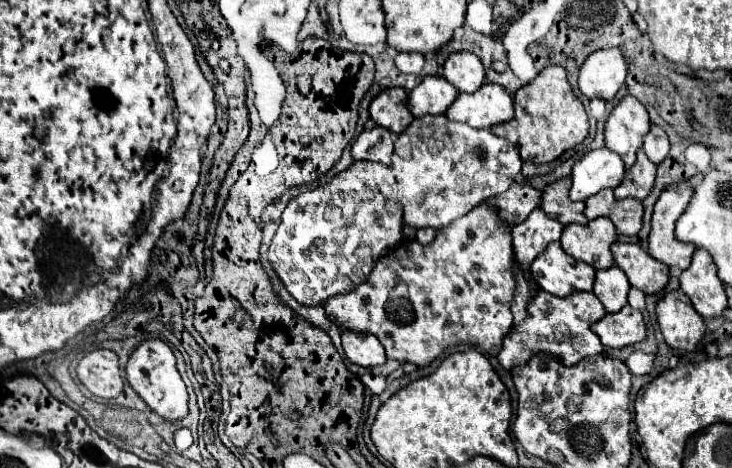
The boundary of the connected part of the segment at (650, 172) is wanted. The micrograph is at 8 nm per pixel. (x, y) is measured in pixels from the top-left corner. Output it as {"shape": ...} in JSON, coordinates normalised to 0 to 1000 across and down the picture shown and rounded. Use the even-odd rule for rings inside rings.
{"shape":[[[874,318],[869,348],[855,365],[850,391],[839,404],[839,421],[842,425],[866,421],[866,425],[877,429],[880,421],[888,417],[888,408],[893,400],[893,382],[896,382],[896,353]]]}

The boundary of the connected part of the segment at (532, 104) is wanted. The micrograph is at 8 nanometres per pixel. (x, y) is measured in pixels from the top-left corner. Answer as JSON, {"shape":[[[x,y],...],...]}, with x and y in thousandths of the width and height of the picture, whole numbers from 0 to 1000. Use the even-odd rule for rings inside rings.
{"shape":[[[762,139],[740,147],[732,169],[702,203],[702,254],[672,271],[672,284],[708,314],[710,335],[724,348],[751,348],[770,323],[795,306],[803,288],[803,250],[795,220],[781,199],[773,152]]]}

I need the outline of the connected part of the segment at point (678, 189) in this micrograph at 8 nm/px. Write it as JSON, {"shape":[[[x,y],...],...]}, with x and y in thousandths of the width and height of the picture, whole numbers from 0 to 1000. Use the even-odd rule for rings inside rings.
{"shape":[[[926,391],[910,400],[896,438],[891,459],[891,494],[885,506],[885,541],[896,558],[913,566],[913,571],[943,571],[943,553],[948,541],[948,524],[929,519],[921,502],[921,476],[934,455],[940,429],[943,429],[945,404],[943,391]]]}

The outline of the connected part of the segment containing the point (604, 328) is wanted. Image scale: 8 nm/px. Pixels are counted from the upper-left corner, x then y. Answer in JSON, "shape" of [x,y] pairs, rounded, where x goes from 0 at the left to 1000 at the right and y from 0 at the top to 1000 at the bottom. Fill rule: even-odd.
{"shape":[[[852,652],[844,669],[828,669],[820,686],[809,690],[809,707],[820,720],[822,737],[839,746],[874,733],[883,720],[877,669],[861,652]]]}

